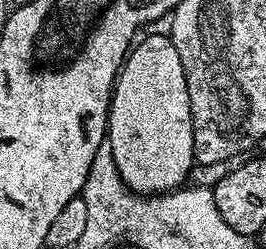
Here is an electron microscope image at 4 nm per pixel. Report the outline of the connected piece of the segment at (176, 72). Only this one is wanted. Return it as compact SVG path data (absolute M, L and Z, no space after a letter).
M166 34L147 35L142 39L143 36L128 51L123 66L119 68L115 89L111 92L111 108L107 110L105 143L128 190L153 196L180 188L190 176L195 163L193 121L185 69L181 65L181 57L177 57L177 49Z

